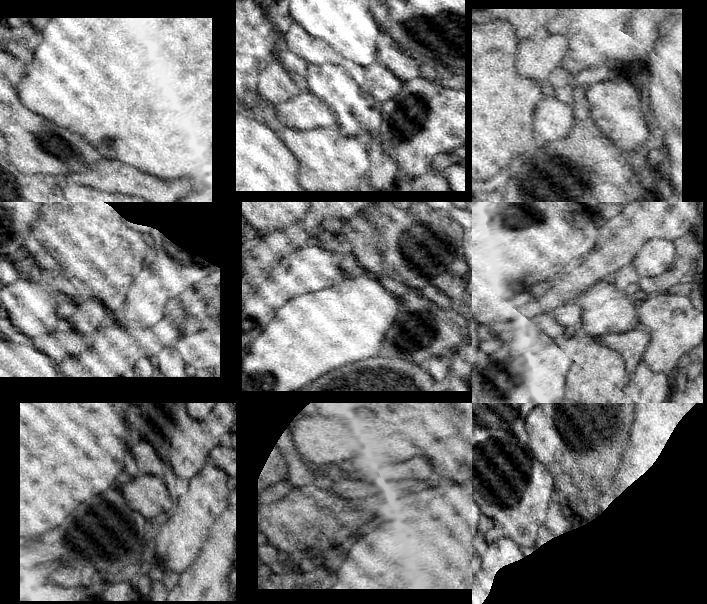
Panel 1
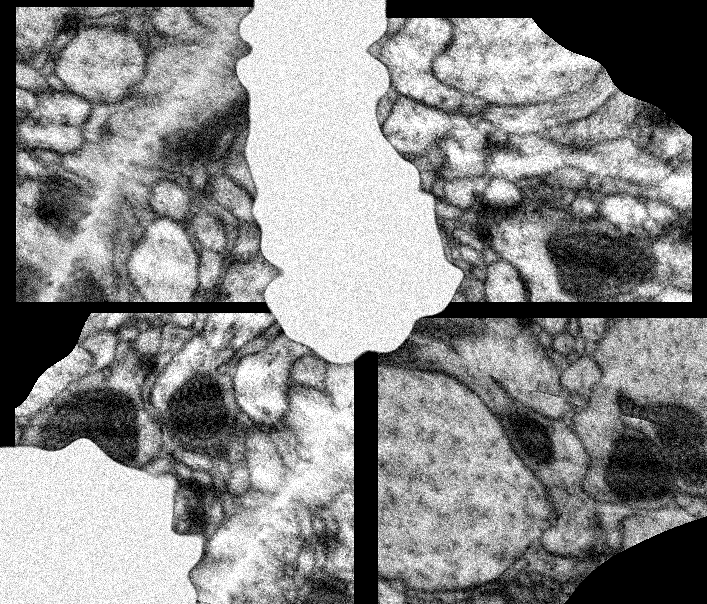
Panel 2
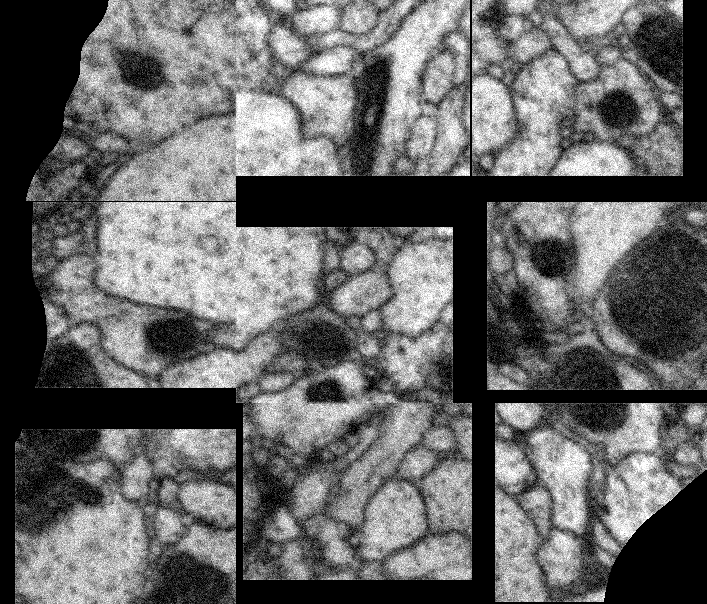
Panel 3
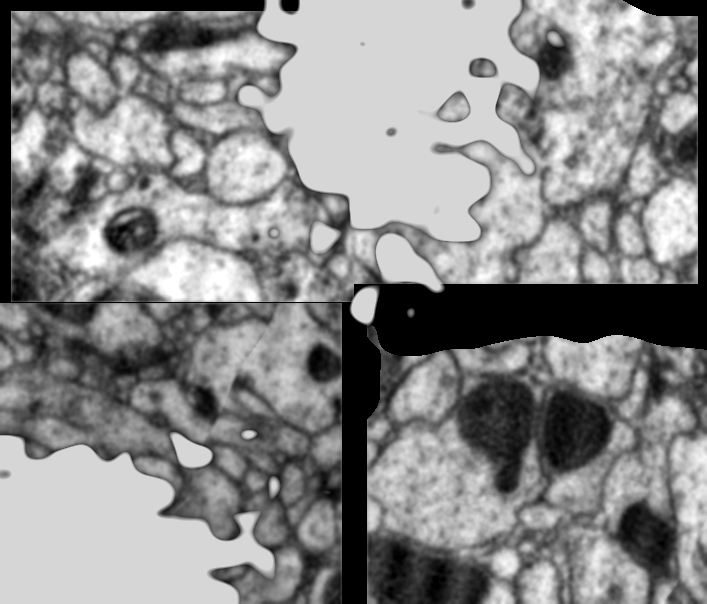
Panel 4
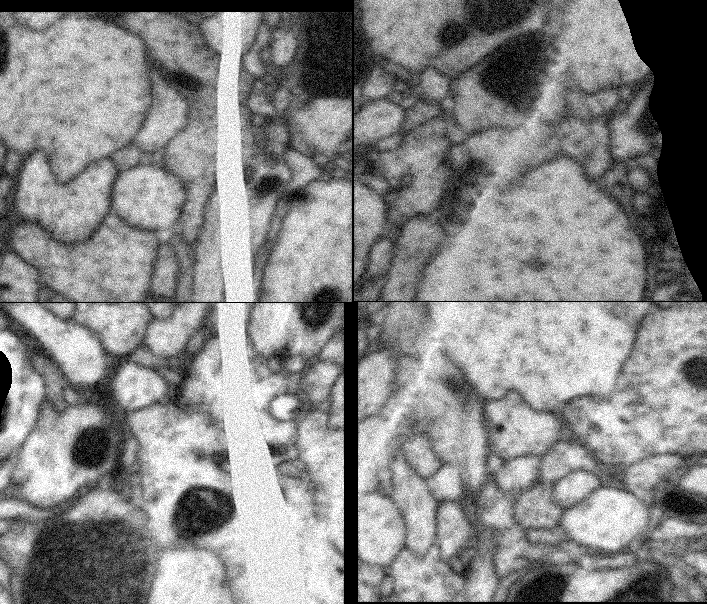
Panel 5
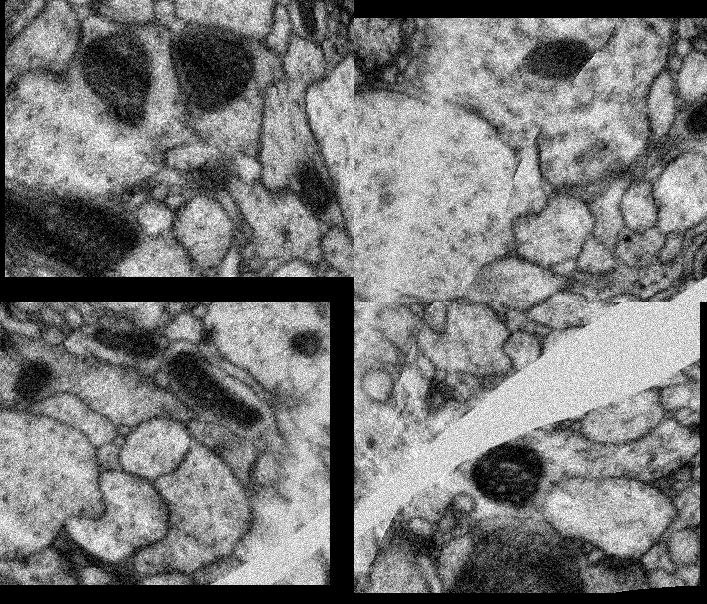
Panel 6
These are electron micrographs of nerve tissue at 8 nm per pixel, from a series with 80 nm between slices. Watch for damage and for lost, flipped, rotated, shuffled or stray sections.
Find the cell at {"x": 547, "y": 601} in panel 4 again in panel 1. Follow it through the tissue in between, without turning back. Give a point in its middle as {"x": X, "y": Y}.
{"x": 616, "y": 104}

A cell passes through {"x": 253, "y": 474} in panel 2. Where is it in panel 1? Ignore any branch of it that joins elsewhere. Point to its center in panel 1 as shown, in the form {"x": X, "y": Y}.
{"x": 657, "y": 257}

